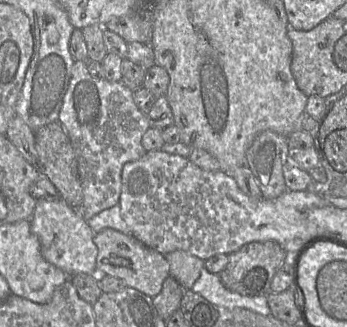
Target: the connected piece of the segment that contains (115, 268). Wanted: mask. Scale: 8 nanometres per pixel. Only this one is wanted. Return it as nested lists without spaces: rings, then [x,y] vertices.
[[[112,228],[95,233],[94,242],[98,248],[96,268],[99,274],[122,279],[128,287],[137,289],[151,298],[160,293],[164,280],[170,275],[170,264],[163,254],[146,247],[132,235]]]

